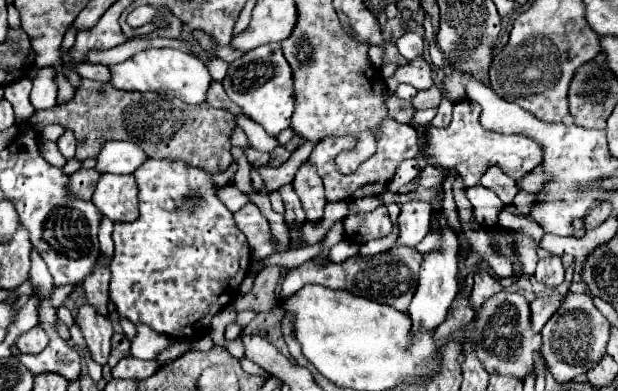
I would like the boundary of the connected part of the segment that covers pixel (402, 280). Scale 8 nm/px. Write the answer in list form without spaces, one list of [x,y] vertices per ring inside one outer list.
[[[398,248],[394,252],[386,252],[386,254],[378,254],[378,256],[352,256],[342,264],[316,264],[314,260],[302,264],[300,268],[288,270],[288,274],[282,280],[282,298],[288,298],[292,292],[296,294],[300,288],[304,288],[306,284],[322,284],[326,288],[334,288],[334,290],[348,290],[354,296],[364,296],[368,300],[380,302],[380,304],[388,304],[394,306],[400,312],[406,312],[410,306],[410,300],[416,292],[418,286],[418,270],[420,270],[420,260],[422,254],[416,252],[414,248]]]

